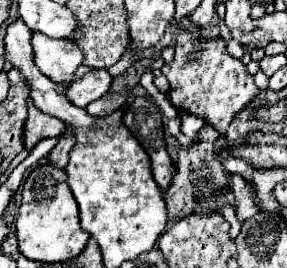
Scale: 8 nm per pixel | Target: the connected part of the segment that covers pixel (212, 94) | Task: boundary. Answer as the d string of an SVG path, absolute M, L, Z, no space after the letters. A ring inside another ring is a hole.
M179 31L175 57L171 63L163 65L161 73L169 79L169 101L175 105L175 109L203 119L225 135L233 117L243 111L261 91L253 83L253 75L247 73L245 65L225 51L225 43L215 43L211 37L203 45L199 45L199 41L201 39L195 39L189 31ZM195 49L199 49L203 55L197 61L187 63L187 55Z

